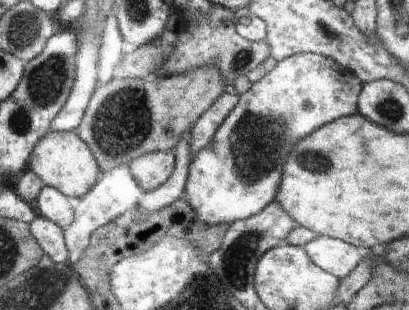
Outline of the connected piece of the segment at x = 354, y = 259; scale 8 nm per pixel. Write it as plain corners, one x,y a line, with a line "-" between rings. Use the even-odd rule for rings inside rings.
318,236
303,247
316,266
333,274
339,281
346,278
362,259
358,256
358,248
352,244
326,236

